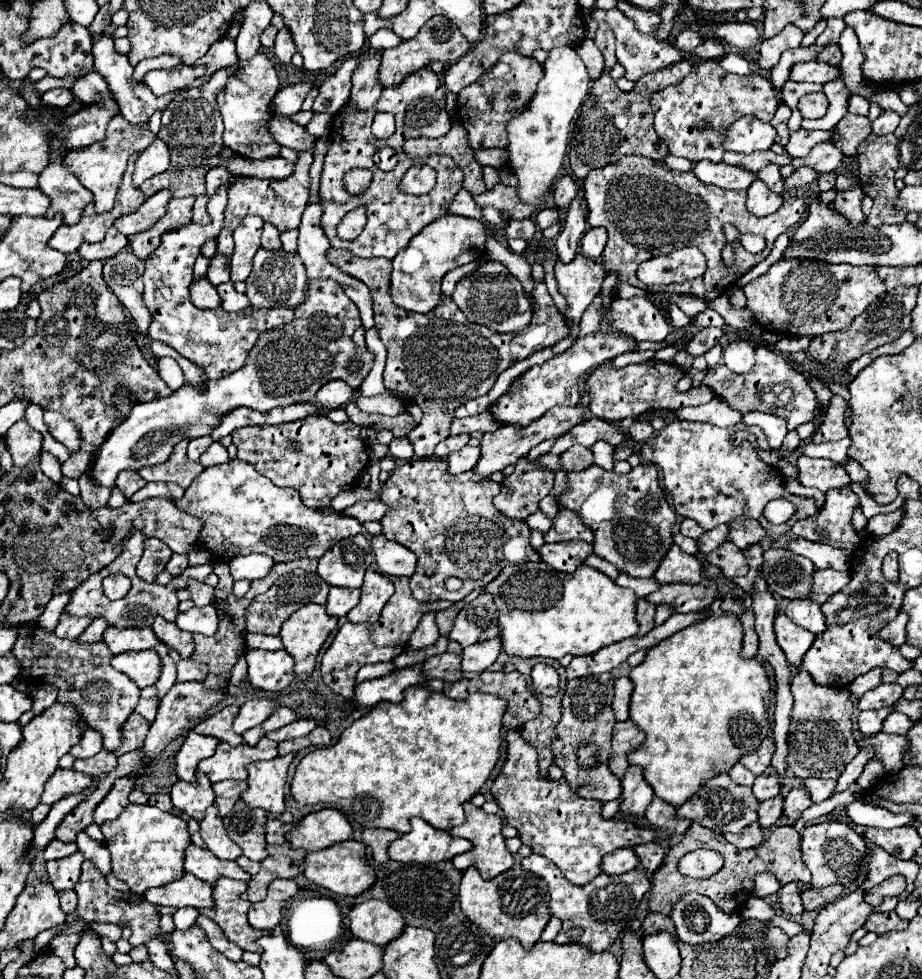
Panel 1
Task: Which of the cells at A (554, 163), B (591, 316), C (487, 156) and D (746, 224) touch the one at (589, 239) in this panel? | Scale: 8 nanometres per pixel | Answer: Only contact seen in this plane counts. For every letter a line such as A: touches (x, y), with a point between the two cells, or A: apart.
A: apart
B: apart
C: apart
D: touches (607, 237)

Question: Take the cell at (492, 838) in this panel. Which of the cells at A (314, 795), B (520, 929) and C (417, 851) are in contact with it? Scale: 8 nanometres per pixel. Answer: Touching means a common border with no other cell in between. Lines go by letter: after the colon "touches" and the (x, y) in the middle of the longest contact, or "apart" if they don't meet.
A: touches (463, 816)
B: touches (482, 876)
C: touches (463, 838)

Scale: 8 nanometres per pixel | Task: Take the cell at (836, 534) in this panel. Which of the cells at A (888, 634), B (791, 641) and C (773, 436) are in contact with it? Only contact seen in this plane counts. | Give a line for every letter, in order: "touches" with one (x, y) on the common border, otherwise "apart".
A: apart
B: apart
C: apart

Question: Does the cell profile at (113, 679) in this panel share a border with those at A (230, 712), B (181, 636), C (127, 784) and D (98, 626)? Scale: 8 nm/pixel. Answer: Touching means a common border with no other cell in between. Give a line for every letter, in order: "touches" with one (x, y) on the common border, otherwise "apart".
A: apart
B: apart
C: apart
D: touches (88, 643)

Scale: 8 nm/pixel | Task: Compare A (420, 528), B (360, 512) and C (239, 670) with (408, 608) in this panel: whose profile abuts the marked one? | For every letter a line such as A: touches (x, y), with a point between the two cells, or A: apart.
A: touches (411, 591)
B: apart
C: apart

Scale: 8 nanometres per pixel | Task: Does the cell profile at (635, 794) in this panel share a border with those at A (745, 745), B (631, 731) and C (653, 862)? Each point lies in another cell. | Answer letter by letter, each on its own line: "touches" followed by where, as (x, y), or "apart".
A: touches (644, 778)
B: touches (625, 773)
C: apart

